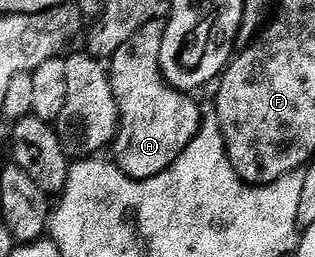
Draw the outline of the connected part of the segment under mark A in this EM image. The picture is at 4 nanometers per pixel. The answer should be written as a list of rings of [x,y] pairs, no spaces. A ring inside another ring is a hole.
[[[150,20],[107,62],[119,115],[117,136],[111,143],[112,157],[126,176],[138,180],[154,178],[169,169],[191,144],[203,117],[202,107],[197,107],[188,93],[166,84],[161,74],[157,53],[161,50],[164,31],[164,21]]]

